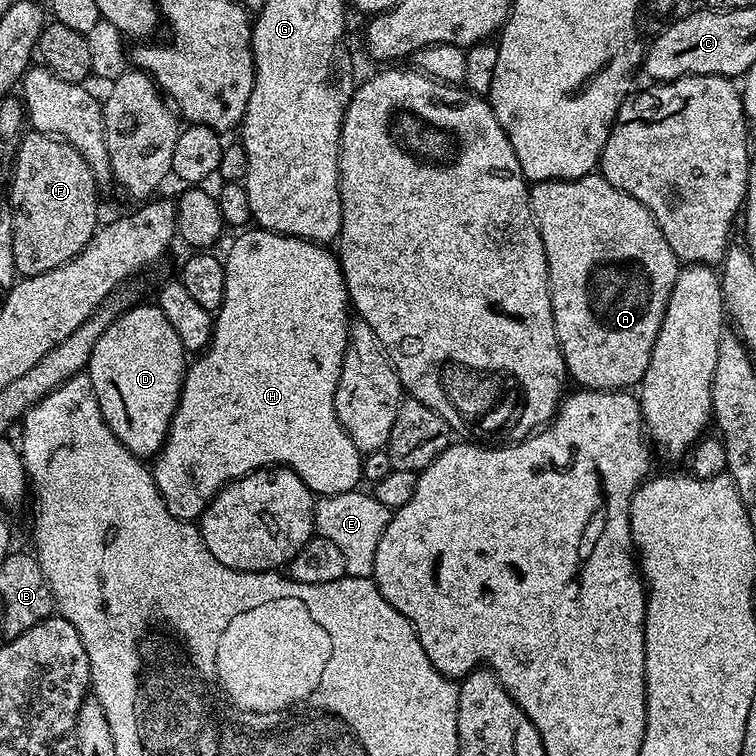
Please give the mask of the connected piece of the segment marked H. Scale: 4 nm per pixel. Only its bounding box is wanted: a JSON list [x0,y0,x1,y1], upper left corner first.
[150,230,362,522]

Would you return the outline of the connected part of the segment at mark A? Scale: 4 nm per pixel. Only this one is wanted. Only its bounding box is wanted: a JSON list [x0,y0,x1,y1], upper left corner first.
[530,174,678,390]

